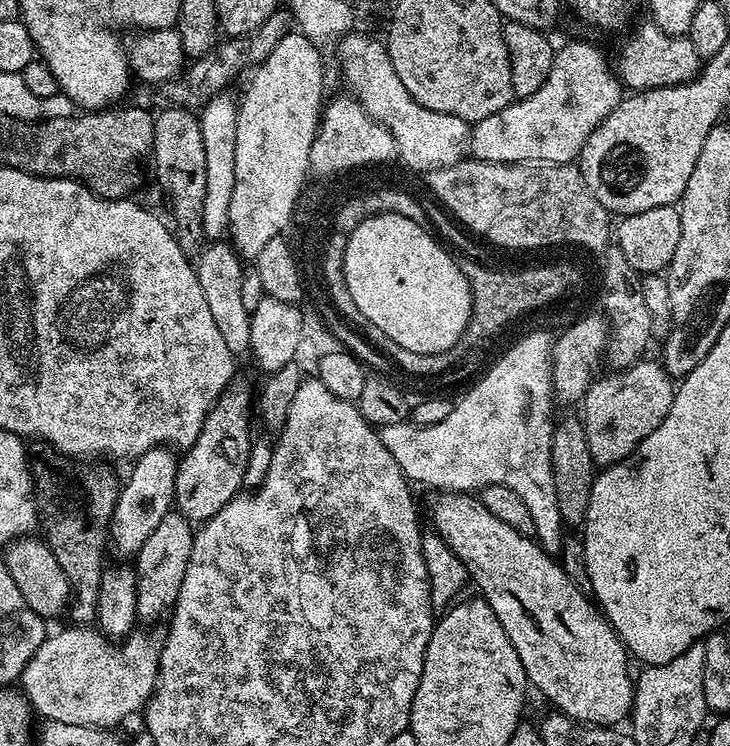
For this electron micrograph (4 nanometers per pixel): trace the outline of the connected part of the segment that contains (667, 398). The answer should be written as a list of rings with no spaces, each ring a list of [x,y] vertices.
[[[641,358],[626,369],[613,371],[611,373],[613,376],[608,376],[605,380],[597,379],[590,383],[588,391],[582,397],[582,405],[584,404],[582,421],[589,442],[590,458],[601,469],[610,468],[625,460],[647,436],[654,434],[654,430],[658,430],[658,426],[670,410],[674,395],[673,377],[668,375],[663,363],[656,361],[655,364],[648,359]]]

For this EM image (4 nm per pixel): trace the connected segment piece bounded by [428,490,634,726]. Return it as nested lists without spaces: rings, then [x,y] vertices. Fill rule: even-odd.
[[[440,490],[434,496],[436,497],[428,504],[428,516],[432,519],[431,531],[444,539],[446,546],[450,546],[450,550],[454,550],[454,554],[458,554],[462,566],[466,566],[471,583],[480,587],[479,595],[492,607],[498,622],[502,622],[502,630],[506,630],[506,638],[510,638],[514,650],[518,650],[518,658],[522,662],[524,673],[528,675],[529,685],[533,689],[536,687],[556,707],[553,709],[557,713],[567,716],[569,721],[581,720],[584,726],[616,726],[619,725],[619,720],[627,721],[632,711],[632,694],[634,691],[634,676],[633,673],[628,673],[630,653],[624,647],[624,642],[618,633],[613,630],[612,623],[608,621],[603,611],[589,599],[586,593],[578,590],[578,586],[574,586],[574,582],[570,582],[570,578],[565,574],[563,567],[551,555],[545,553],[532,536],[524,536],[518,530],[514,530],[514,526],[506,526],[506,522],[494,518],[494,514],[490,514],[490,510],[486,510],[486,506],[481,504],[475,495]]]

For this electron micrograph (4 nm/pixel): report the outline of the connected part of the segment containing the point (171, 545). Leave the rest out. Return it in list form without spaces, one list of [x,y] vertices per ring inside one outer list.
[[[173,510],[168,516],[158,522],[158,526],[150,538],[146,538],[144,545],[134,560],[136,573],[136,614],[141,621],[156,620],[160,615],[167,613],[175,605],[182,578],[186,574],[188,559],[192,553],[193,525]]]

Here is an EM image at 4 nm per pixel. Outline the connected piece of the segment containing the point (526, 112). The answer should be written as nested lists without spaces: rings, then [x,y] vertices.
[[[572,40],[552,57],[550,74],[534,94],[508,104],[498,114],[471,125],[467,151],[471,159],[495,164],[545,160],[570,164],[585,142],[622,99],[622,85],[610,60],[584,40]]]

